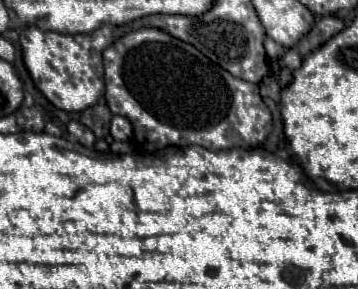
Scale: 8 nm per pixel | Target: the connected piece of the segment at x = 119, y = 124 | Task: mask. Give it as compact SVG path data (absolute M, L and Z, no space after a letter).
M114 116L110 122L110 134L114 136L114 140L122 140L122 142L130 140L134 134L130 120L124 116Z

